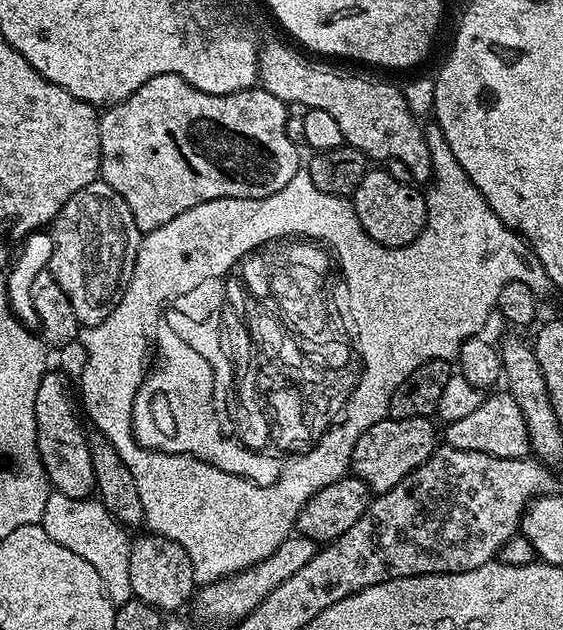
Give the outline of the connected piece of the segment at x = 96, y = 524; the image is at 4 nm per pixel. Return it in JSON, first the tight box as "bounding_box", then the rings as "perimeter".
{"bounding_box":[40,490,133,606],"perimeter":[[[55,490],[51,491],[40,525],[54,542],[66,546],[74,554],[85,558],[90,566],[94,566],[107,588],[112,604],[119,606],[133,599],[133,586],[130,583],[131,535],[99,499],[76,499]]]}

